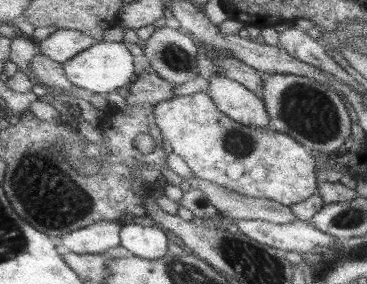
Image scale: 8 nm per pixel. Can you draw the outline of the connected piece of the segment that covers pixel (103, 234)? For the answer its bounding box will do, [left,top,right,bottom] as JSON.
[58,221,123,254]

